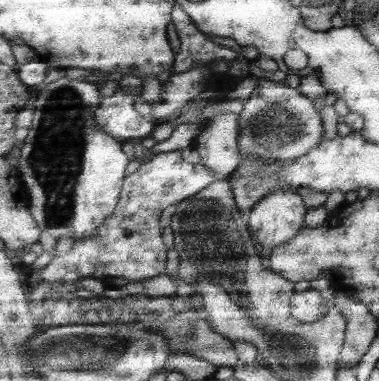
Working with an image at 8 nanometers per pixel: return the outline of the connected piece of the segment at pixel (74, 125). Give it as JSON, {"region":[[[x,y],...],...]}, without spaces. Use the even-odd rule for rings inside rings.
{"region":[[[68,77],[58,79],[50,85],[46,85],[40,95],[36,97],[36,115],[34,125],[28,131],[30,137],[26,137],[26,145],[20,151],[20,175],[24,179],[24,191],[30,195],[30,209],[36,217],[42,233],[48,231],[56,235],[58,239],[70,237],[70,239],[86,239],[92,237],[96,229],[104,225],[116,213],[116,207],[120,205],[120,195],[124,193],[124,179],[126,179],[126,167],[132,157],[124,153],[124,143],[116,141],[102,125],[96,121],[96,111],[102,105],[102,95],[98,89],[98,83],[84,83],[84,81],[70,81]]]}

